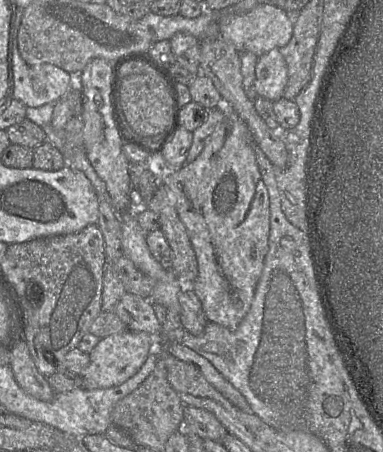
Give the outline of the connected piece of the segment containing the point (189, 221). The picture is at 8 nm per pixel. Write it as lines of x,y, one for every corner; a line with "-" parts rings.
225,109
225,117
216,126
213,133
207,139
201,154
194,161
192,161
191,163
185,163
179,169
168,169
168,172
161,178
161,184
164,185
170,193
179,218
181,219
187,230
187,234
196,254
198,263
198,275
191,286
202,303
208,322
219,324
230,330
234,330
238,327
238,325
246,316
251,307
256,286
264,268
265,257
269,250
269,194
260,174
252,142
253,137
246,123
234,111

